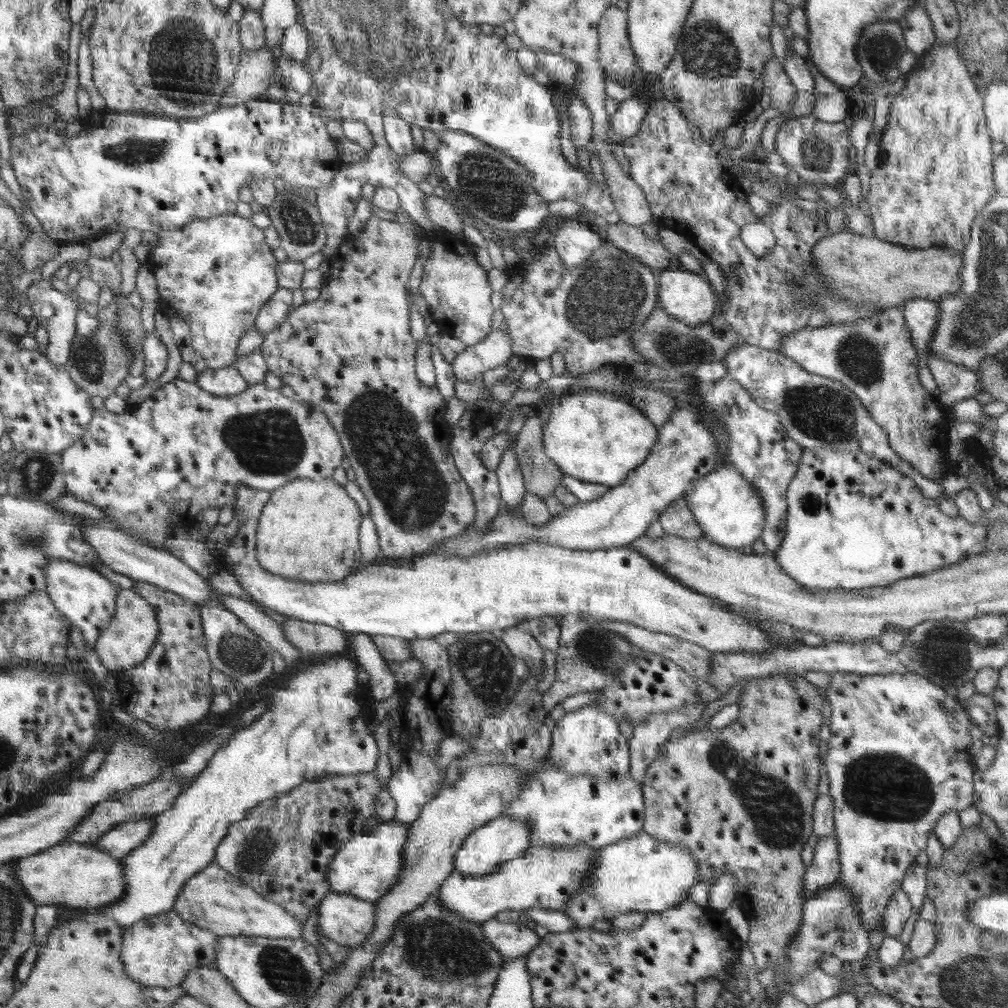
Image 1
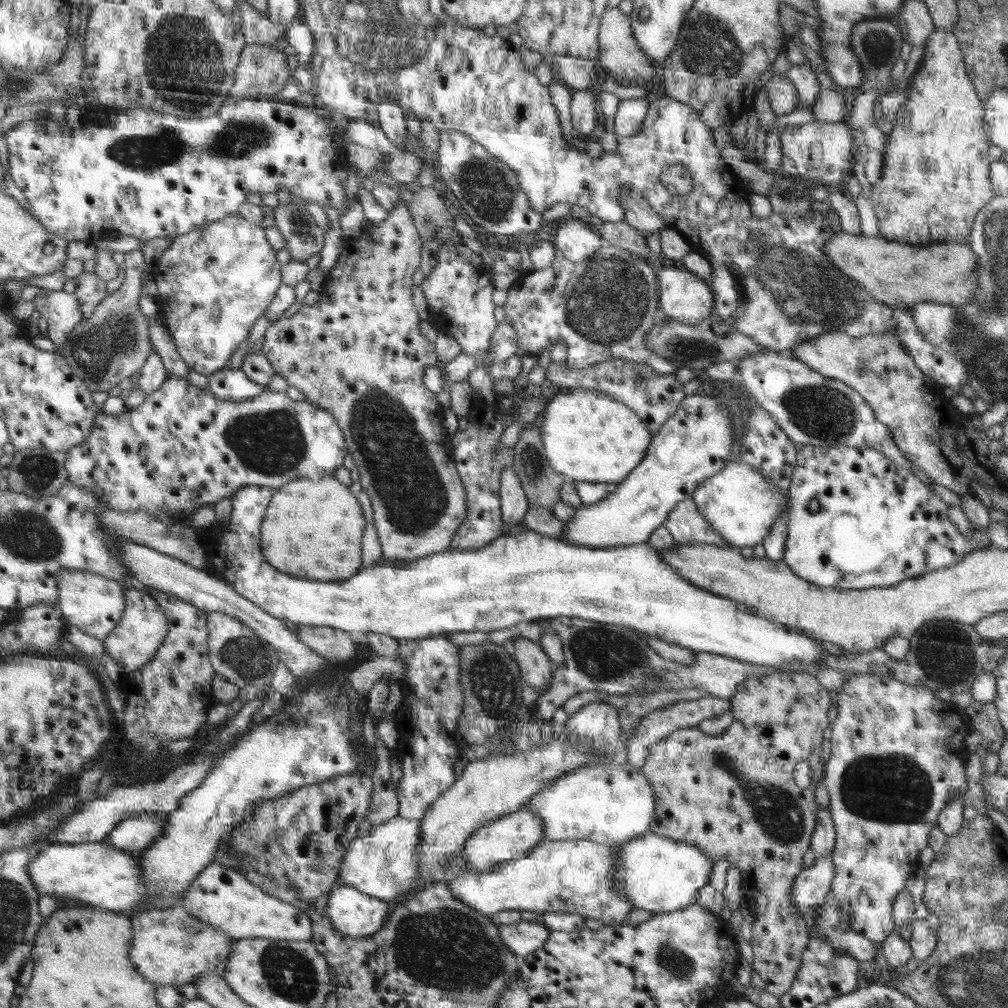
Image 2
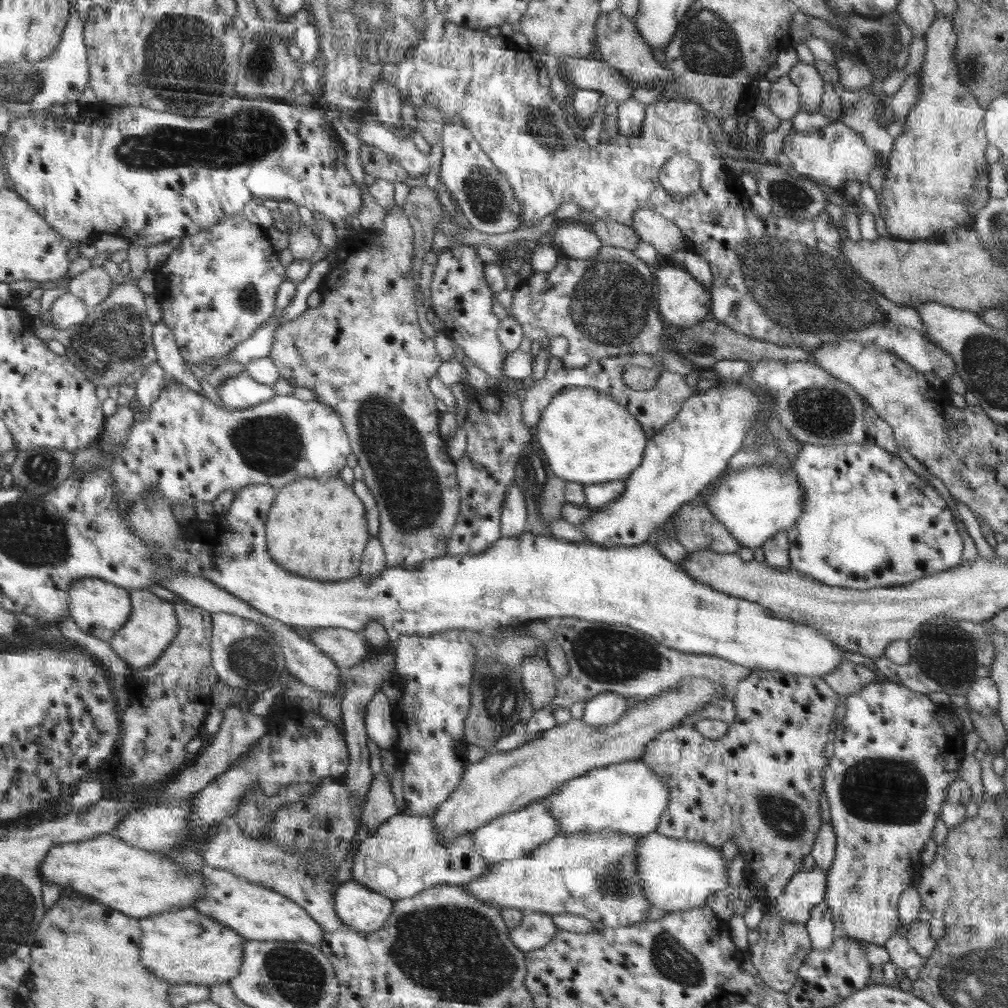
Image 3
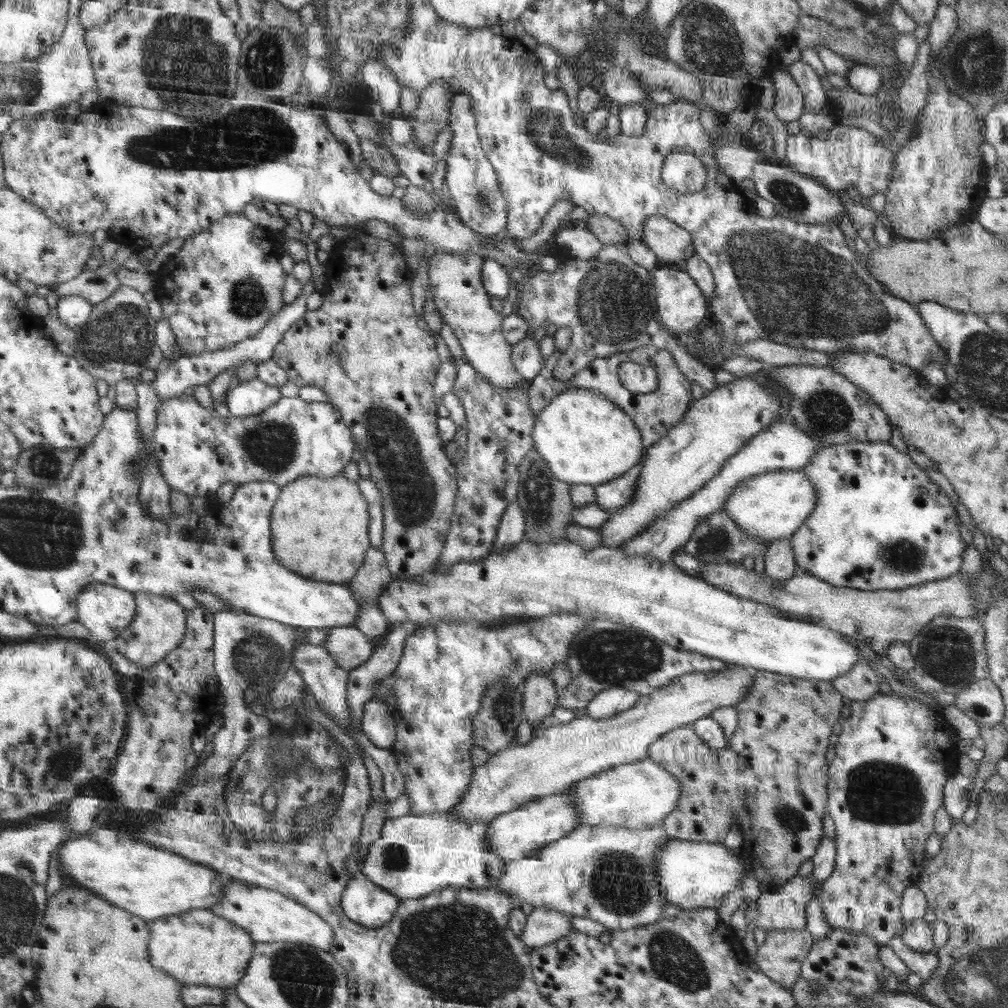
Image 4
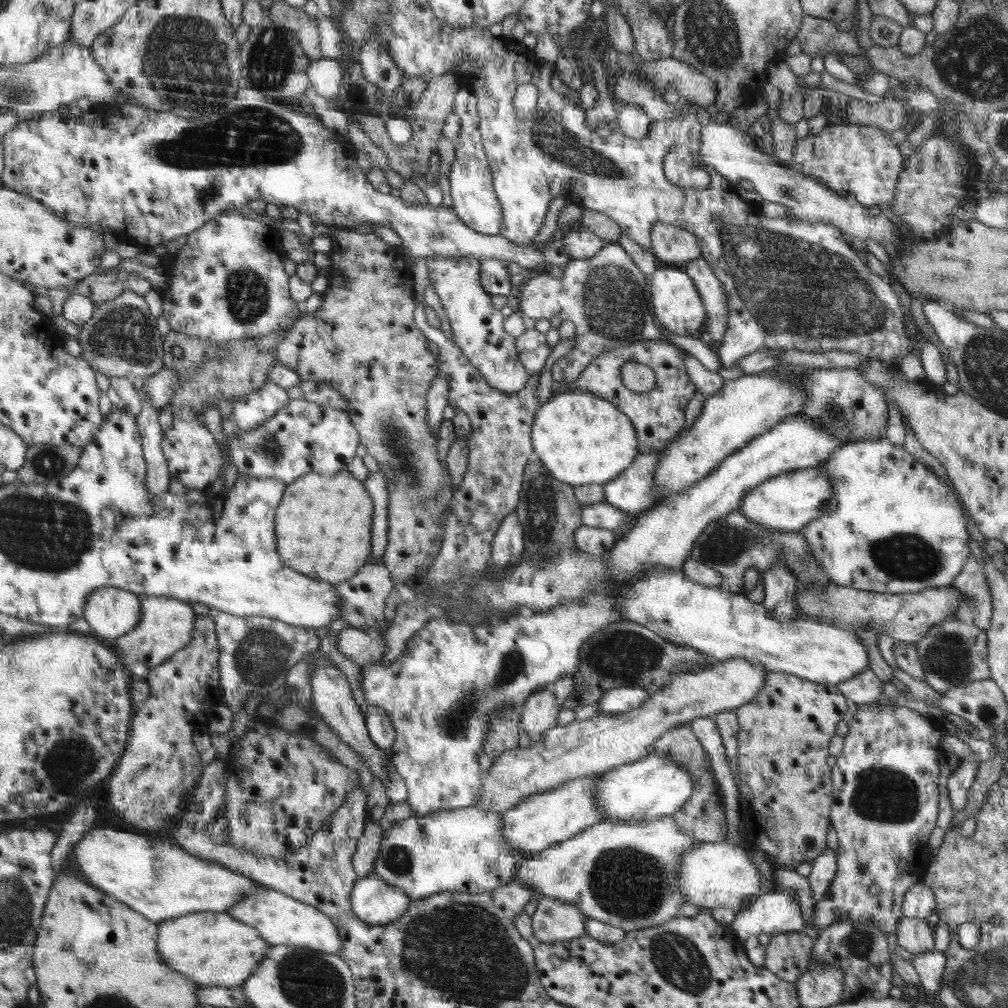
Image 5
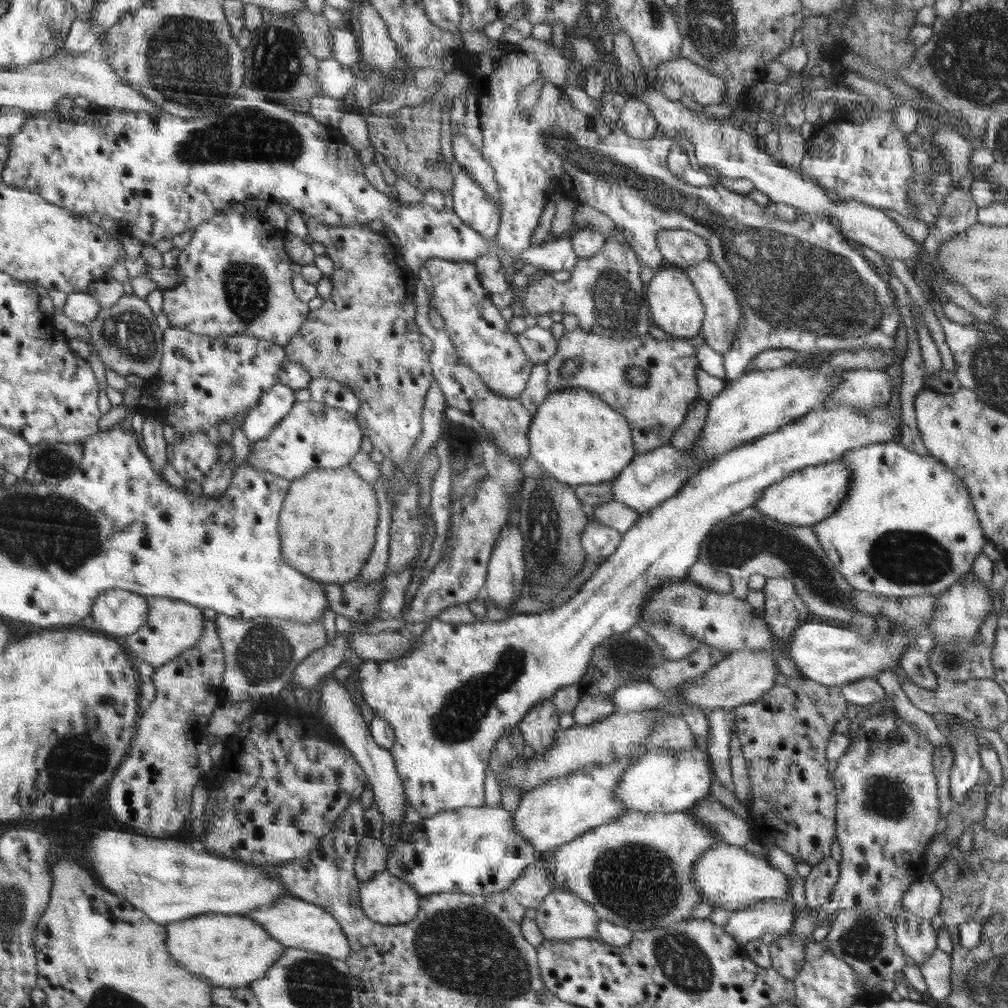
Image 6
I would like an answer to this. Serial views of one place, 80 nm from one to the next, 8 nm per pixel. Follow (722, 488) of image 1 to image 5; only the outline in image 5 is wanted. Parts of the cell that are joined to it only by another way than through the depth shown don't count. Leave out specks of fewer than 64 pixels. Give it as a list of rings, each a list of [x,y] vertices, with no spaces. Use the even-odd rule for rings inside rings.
[[[817,467],[795,470],[779,474],[778,477],[764,481],[758,488],[744,496],[738,512],[746,514],[754,522],[767,526],[770,530],[782,532],[797,532],[807,522],[813,521],[824,510],[825,504],[831,497],[831,478]]]

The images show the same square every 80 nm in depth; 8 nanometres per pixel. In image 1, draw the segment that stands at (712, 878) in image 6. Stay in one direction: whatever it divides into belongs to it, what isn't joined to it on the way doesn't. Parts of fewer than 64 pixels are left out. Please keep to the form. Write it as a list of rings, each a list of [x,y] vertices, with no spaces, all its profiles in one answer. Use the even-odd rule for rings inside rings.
[[[640,832],[630,838],[616,841],[615,844],[600,848],[600,854],[595,858],[595,869],[591,870],[590,885],[576,893],[572,906],[563,910],[573,920],[575,930],[591,928],[596,920],[612,920],[627,912],[643,912],[646,914],[660,913],[682,905],[684,900],[690,900],[689,888],[699,882],[699,859],[695,858],[682,846],[672,846],[668,842],[660,842],[650,834]]]

